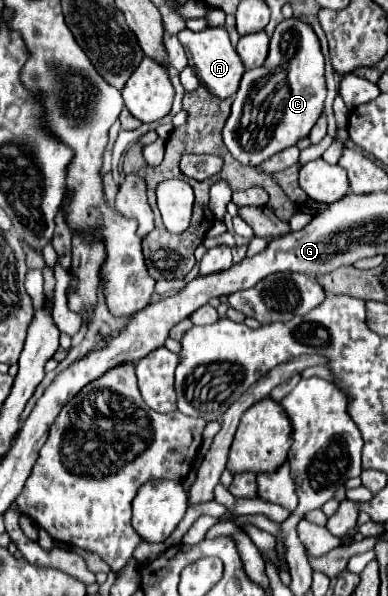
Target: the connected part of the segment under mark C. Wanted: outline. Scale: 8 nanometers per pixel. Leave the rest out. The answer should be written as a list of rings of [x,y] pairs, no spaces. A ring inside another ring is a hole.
[[[295,16],[287,18],[277,24],[271,36],[265,64],[243,74],[231,116],[223,128],[223,142],[241,164],[259,166],[275,152],[295,146],[299,138],[309,134],[323,112],[325,94],[325,62],[315,32],[311,24]]]

